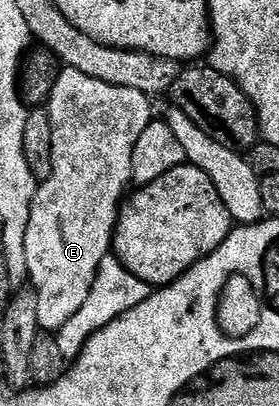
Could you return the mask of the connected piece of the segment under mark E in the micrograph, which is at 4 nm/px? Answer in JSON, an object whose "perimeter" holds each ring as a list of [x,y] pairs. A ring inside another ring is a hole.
{"perimeter":[[[64,68],[59,71],[56,87],[52,90],[50,99],[50,107],[52,106],[52,123],[50,122],[52,132],[52,173],[46,179],[49,198],[37,197],[35,204],[32,206],[32,223],[24,241],[24,258],[28,260],[28,274],[32,277],[33,284],[36,285],[34,293],[38,304],[41,331],[48,332],[48,330],[52,330],[52,332],[59,332],[71,317],[78,314],[82,306],[86,304],[86,300],[90,300],[98,268],[102,264],[102,260],[109,257],[110,251],[113,249],[122,203],[129,193],[128,186],[133,185],[132,165],[134,164],[134,152],[138,144],[138,138],[142,136],[142,132],[146,132],[148,125],[154,120],[152,106],[148,102],[151,102],[149,95],[138,92],[134,88],[118,88],[114,84],[94,80],[94,76],[86,76],[86,72],[78,72],[71,68]]]}

